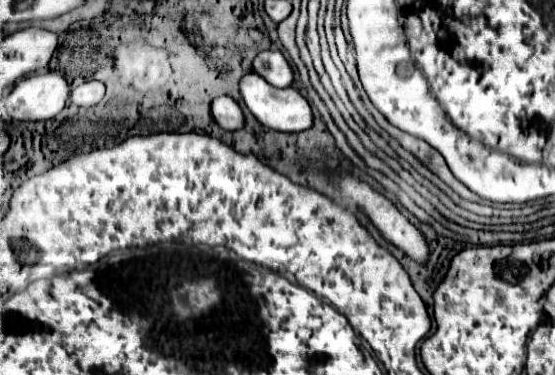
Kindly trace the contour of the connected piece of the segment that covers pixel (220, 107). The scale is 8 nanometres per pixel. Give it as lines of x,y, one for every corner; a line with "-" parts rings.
219,96
211,104
211,114
213,120
217,122
219,128
235,132
245,126
245,116
241,106
231,98
231,96

